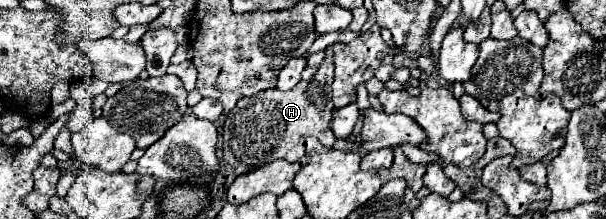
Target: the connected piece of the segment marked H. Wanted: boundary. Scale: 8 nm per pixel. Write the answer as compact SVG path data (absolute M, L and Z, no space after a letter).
M327 47L327 57L319 65L319 73L309 79L297 83L291 91L279 89L265 89L253 97L241 99L235 109L227 115L223 125L223 157L235 169L237 175L249 173L265 163L275 159L299 161L305 155L301 145L301 137L313 135L325 147L335 143L335 135L331 131L333 121L333 101L329 99L333 83L333 61L331 61L331 47Z

